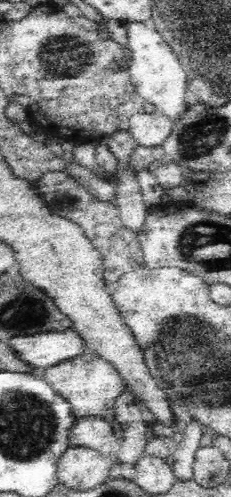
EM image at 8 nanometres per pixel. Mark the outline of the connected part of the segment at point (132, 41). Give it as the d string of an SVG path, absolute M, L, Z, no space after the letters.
M146 21L123 22L125 29L127 29L127 31L125 31L125 37L127 37L127 51L129 51L129 57L127 57L126 64L130 80L139 94L141 94L146 100L153 102L161 113L167 114L169 118L173 119L173 117L182 110L182 107L186 102L189 81L188 73L185 71L181 61L179 61L172 46L161 37L161 34L157 34L157 31L149 29L145 22Z

